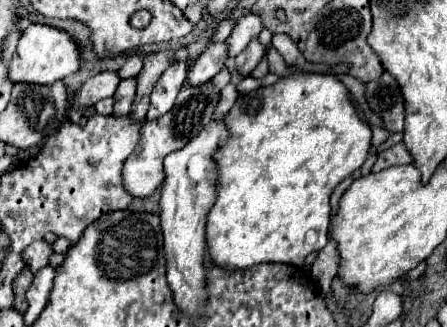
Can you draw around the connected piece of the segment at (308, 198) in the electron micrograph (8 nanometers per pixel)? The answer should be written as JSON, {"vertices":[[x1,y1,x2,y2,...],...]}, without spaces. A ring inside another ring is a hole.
{"vertices":[[305,72,289,76,289,78,279,78,271,86,261,86,261,88,253,90,251,94,241,96,235,102,235,106,227,112,225,124,227,124,227,130,229,130,229,138,213,154,213,160,217,164,217,178,215,178,217,198,215,198,213,208,207,214,207,228,205,228,205,238,207,238,211,262,217,268,223,268,223,270,241,270,241,268,247,268,247,266,253,266,253,264,261,264,261,262,281,262,281,264,301,266,305,262,307,254,317,252,317,250,321,250,327,244,331,213,329,196,331,196,333,188,343,178,353,174,365,162,369,146,371,146,371,128,365,122,361,122,359,114,355,112,349,96,347,96,347,88,335,76,329,76,329,74,305,74]]}

